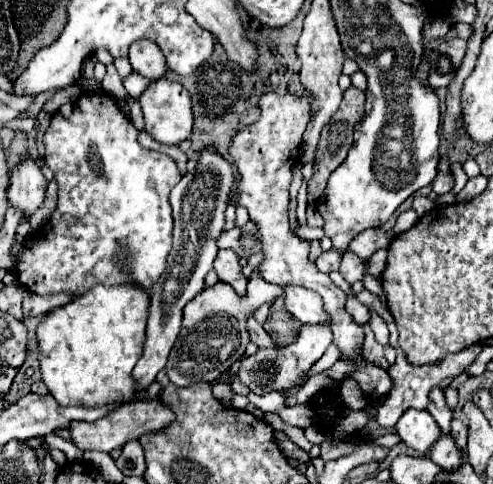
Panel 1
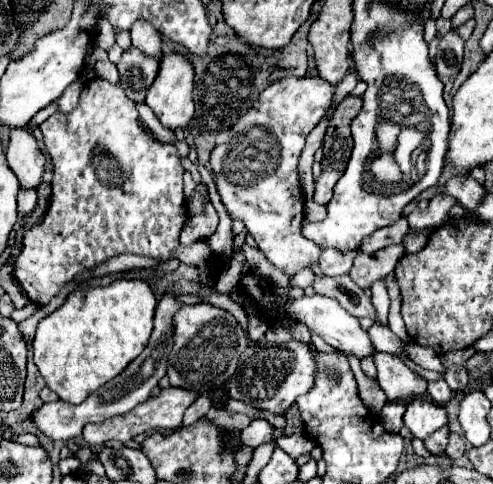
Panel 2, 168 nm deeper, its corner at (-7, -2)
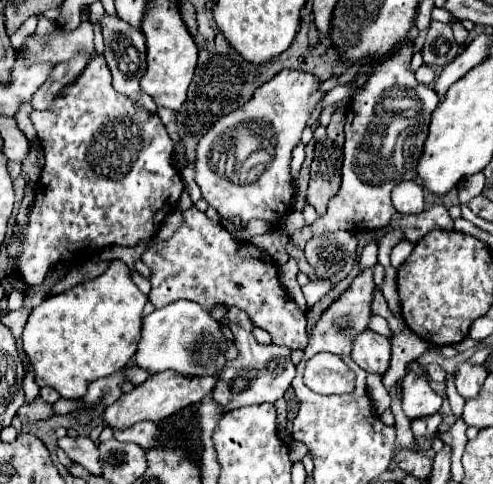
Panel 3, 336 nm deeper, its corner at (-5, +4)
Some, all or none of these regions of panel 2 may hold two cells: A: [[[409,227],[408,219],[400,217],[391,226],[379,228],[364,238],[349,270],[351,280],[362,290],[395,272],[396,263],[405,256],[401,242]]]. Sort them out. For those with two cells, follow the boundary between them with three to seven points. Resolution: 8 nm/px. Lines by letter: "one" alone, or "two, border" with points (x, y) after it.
A: two, border (401, 243), (382, 247), (371, 253), (366, 253), (359, 249)

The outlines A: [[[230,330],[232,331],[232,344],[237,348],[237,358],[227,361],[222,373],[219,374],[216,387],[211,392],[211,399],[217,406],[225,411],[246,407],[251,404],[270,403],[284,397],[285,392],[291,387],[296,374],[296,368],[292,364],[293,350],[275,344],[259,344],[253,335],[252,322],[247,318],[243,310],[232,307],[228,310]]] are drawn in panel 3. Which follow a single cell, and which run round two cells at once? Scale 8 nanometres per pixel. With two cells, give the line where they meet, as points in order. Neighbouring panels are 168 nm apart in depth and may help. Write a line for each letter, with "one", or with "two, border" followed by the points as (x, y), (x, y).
A: one

